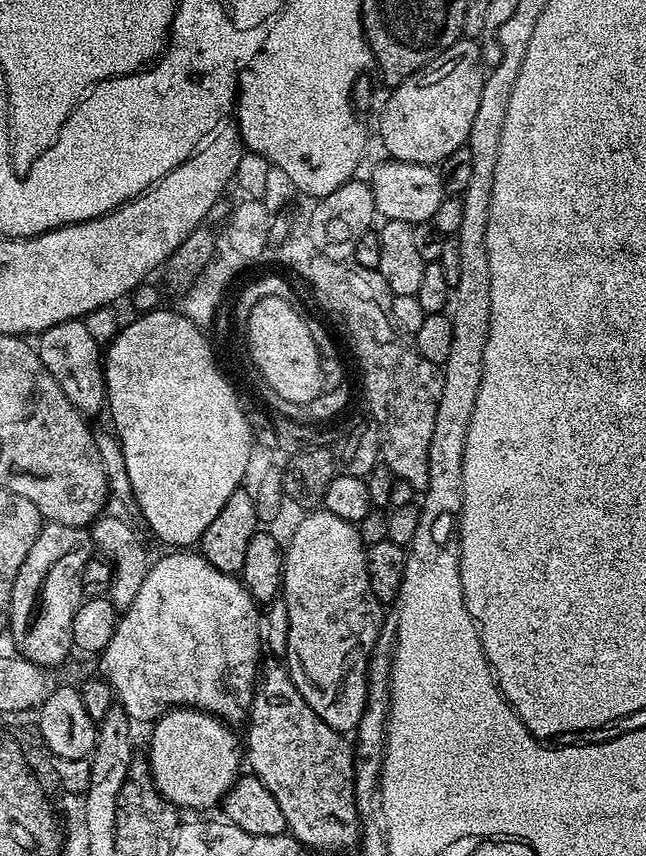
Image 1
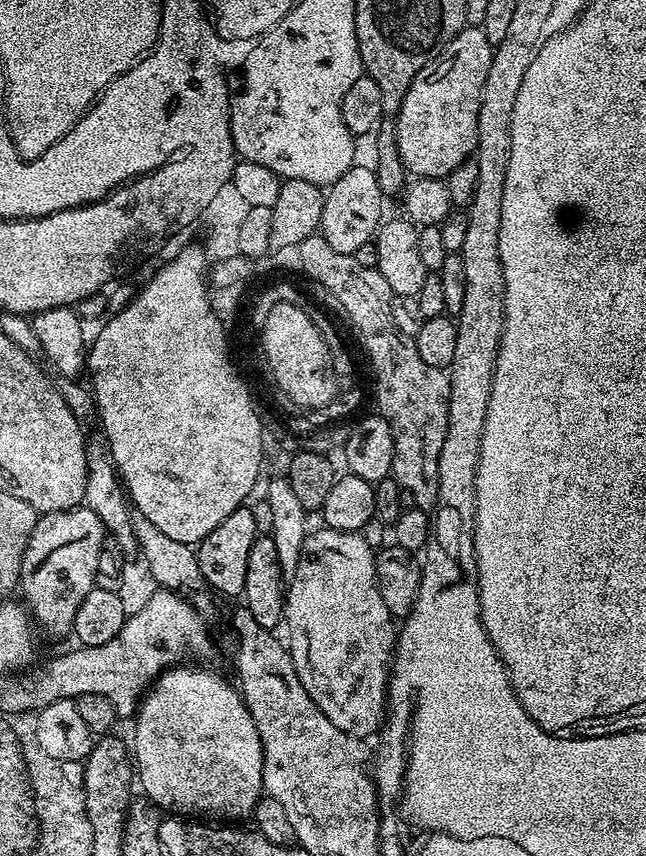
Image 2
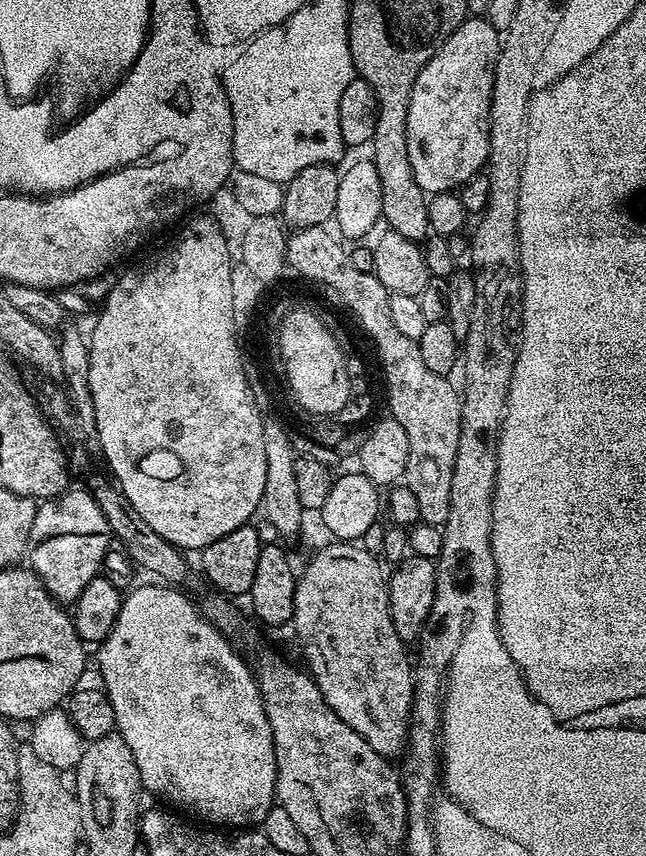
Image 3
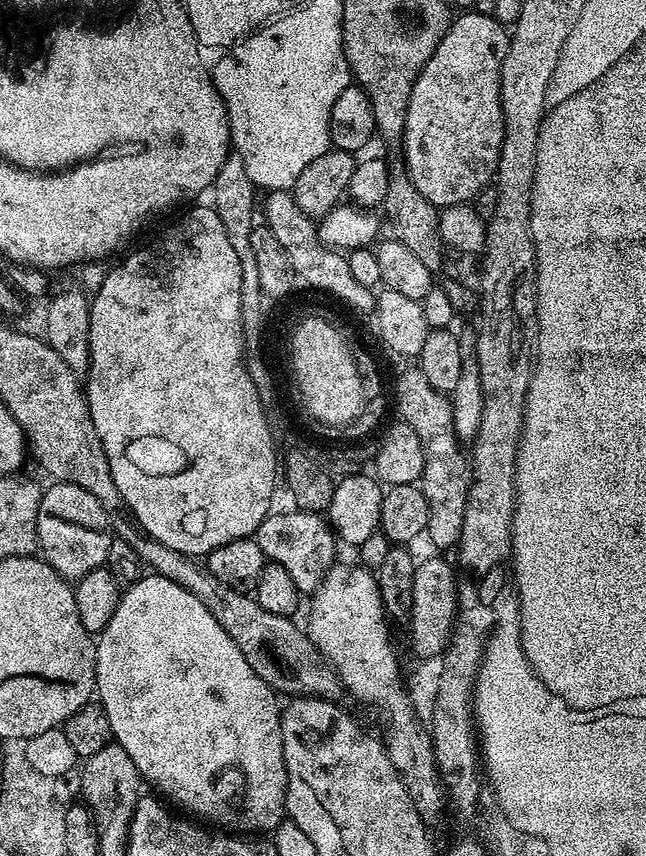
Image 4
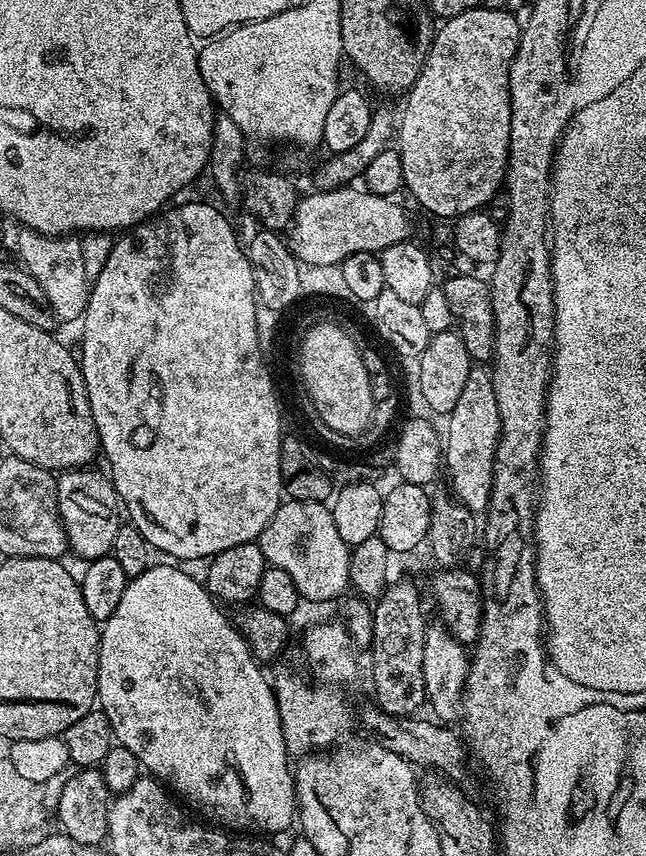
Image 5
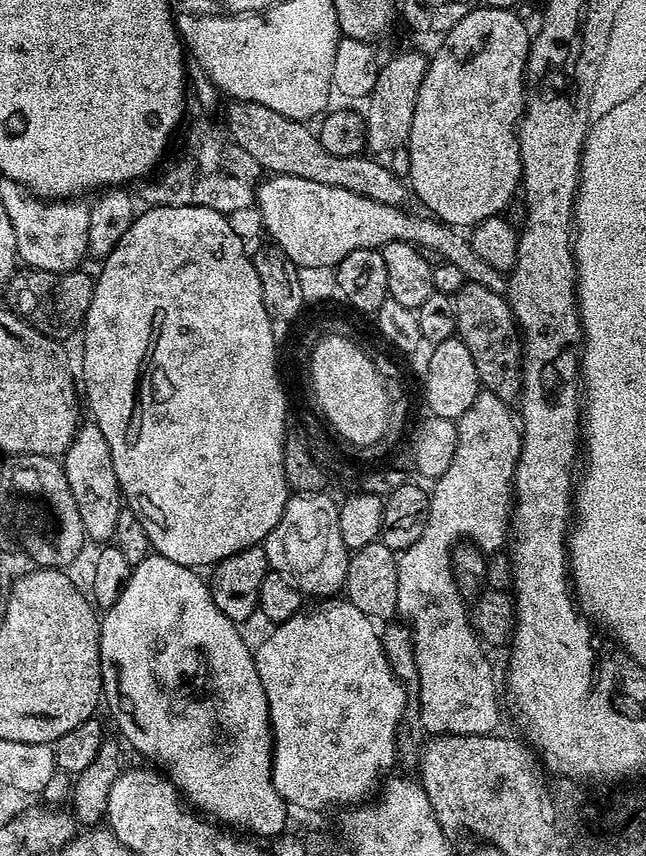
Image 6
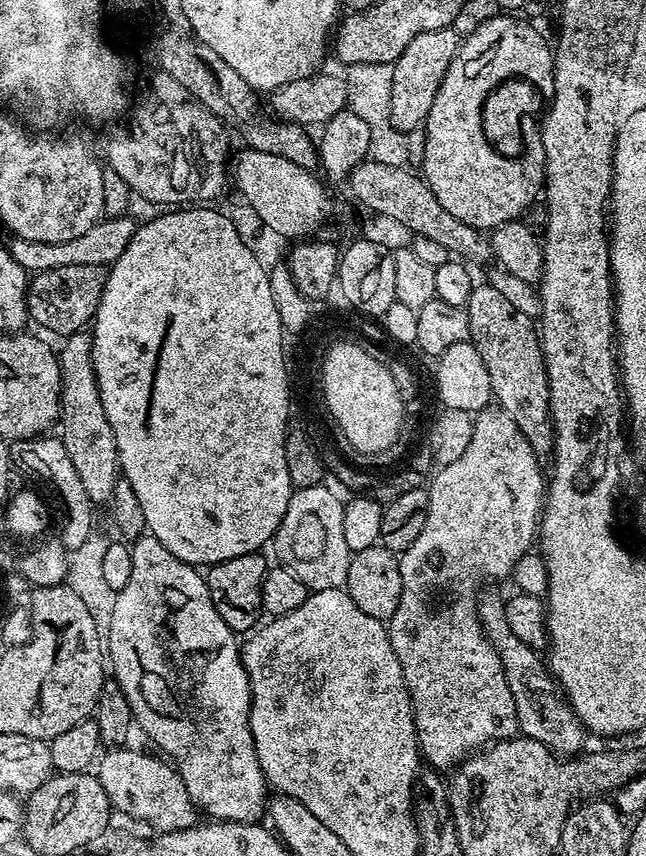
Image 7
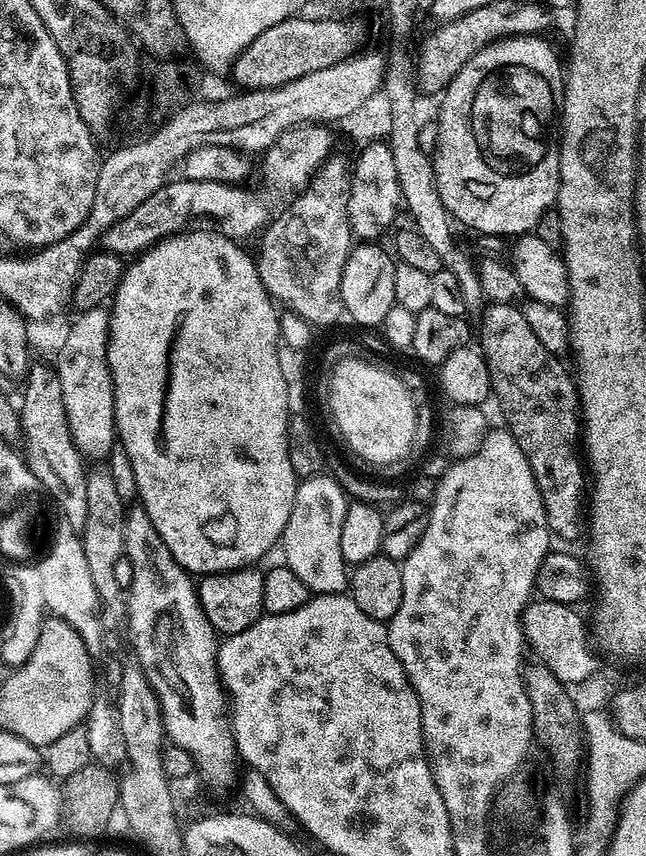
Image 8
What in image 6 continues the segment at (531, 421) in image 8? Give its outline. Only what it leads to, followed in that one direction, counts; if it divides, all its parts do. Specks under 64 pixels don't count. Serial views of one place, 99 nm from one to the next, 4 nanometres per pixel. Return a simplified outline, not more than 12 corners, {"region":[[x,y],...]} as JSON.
{"region":[[465,282],[456,336],[481,385],[522,387],[522,337],[507,299]]}

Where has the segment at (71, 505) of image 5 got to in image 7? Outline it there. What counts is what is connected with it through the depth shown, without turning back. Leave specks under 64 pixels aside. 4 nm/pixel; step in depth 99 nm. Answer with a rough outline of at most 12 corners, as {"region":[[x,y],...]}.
{"region":[[81,330],[58,348],[62,439],[93,505],[121,479]]}

